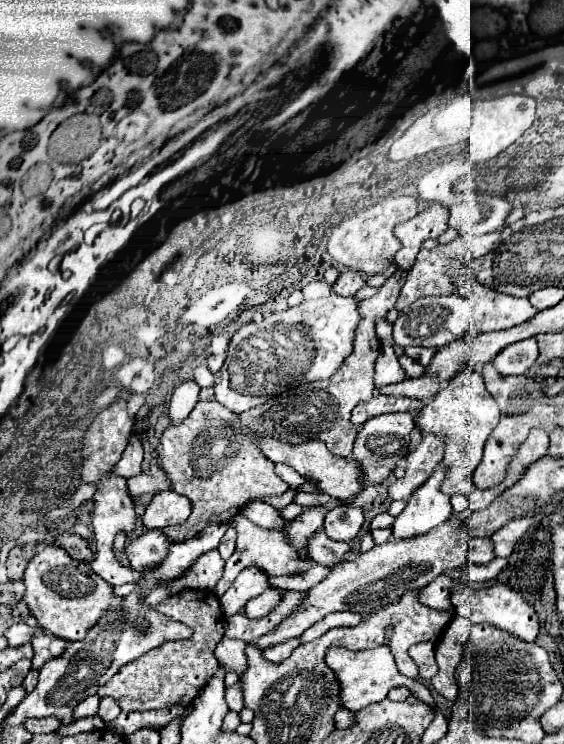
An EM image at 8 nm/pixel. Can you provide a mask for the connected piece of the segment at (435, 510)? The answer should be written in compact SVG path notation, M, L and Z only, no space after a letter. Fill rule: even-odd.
M440 464L436 472L410 496L404 512L396 518L392 532L396 540L410 540L428 534L432 528L452 516L450 498L440 492L444 480L444 466Z

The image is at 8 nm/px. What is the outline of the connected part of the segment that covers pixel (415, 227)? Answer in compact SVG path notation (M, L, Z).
M432 204L418 212L412 220L400 222L394 228L394 236L400 240L402 248L395 255L395 262L400 268L411 268L416 260L422 242L430 238L438 238L448 230L448 216L450 210Z

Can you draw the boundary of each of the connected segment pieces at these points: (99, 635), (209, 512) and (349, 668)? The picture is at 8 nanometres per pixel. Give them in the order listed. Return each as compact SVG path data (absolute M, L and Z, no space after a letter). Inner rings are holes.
M136 592L128 594L128 600L124 602L122 610L108 612L80 642L72 642L62 656L48 660L44 668L40 670L40 680L38 686L16 706L16 710L4 720L4 724L16 726L22 724L26 718L44 718L44 716L54 716L62 724L72 722L72 712L78 702L82 702L86 696L96 694L96 686L104 686L120 666L136 660L144 652L160 646L168 638L184 638L188 636L190 630L178 622L168 620L166 616L154 612L150 606L142 602L142 596ZM140 620L148 620L150 628L146 638L136 638L134 634L136 624Z
M396 270L388 276L386 284L380 292L368 300L360 302L362 322L356 330L354 350L336 376L328 380L310 382L298 388L290 388L268 402L234 414L224 408L220 402L198 402L196 408L184 418L180 424L170 424L160 440L158 454L160 464L172 480L172 490L184 494L192 502L192 514L180 526L164 528L164 534L172 542L184 542L198 532L202 532L208 524L224 524L236 516L236 512L248 502L256 498L280 496L288 490L288 484L274 472L274 462L270 462L260 448L256 448L256 440L260 436L276 436L280 442L302 444L304 440L320 440L326 448L340 458L348 458L352 454L352 444L358 434L358 426L352 424L352 408L360 400L370 400L374 392L372 374L374 362L380 354L380 340L376 336L376 322L384 320L386 314L394 308L398 292L406 280L408 270Z
M382 644L380 648L372 648L372 650L366 650L366 652L350 652L346 648L330 648L326 652L326 664L330 668L334 668L338 680L340 680L340 686L342 686L342 692L340 692L340 698L342 698L342 704L344 708L352 710L352 712L358 712L370 704L376 704L376 702L382 702L388 694L390 688L394 686L406 686L411 693L418 699L422 700L426 704L434 704L434 699L429 689L420 683L418 680L412 678L406 678L398 672L396 668L396 662L392 660L392 652L390 652L390 646Z

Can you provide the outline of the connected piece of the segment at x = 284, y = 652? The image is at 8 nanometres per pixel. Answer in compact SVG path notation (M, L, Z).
M288 640L288 644L276 644L272 648L266 648L264 650L264 658L266 660L272 660L272 662L280 662L280 660L288 658L294 648L296 648L296 642L294 640Z

